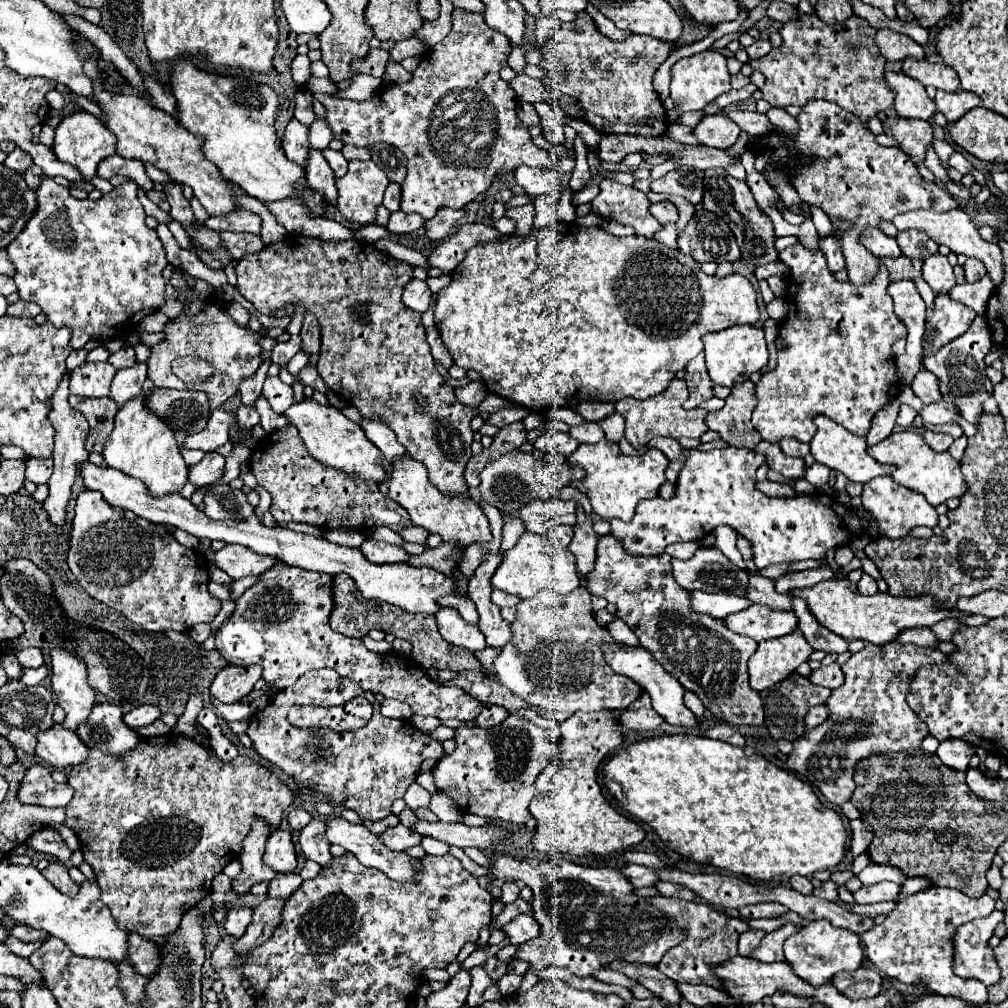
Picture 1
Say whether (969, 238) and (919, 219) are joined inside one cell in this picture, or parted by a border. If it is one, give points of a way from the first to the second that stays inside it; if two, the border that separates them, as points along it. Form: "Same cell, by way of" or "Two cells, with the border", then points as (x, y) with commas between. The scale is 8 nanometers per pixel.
Same cell, by way of (938, 225)

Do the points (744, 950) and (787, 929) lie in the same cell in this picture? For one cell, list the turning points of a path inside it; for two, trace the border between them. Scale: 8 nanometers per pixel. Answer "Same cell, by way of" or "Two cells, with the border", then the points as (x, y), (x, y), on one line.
Two cells, with the border (752, 957), (752, 953), (759, 947), (761, 940), (765, 937), (766, 934)

